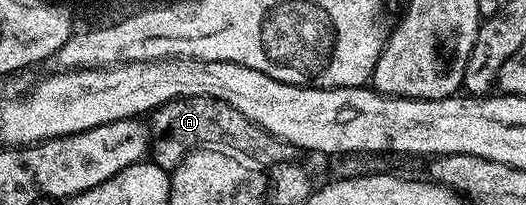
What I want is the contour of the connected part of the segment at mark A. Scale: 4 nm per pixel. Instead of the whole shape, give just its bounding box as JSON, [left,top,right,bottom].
[150,98,298,172]

